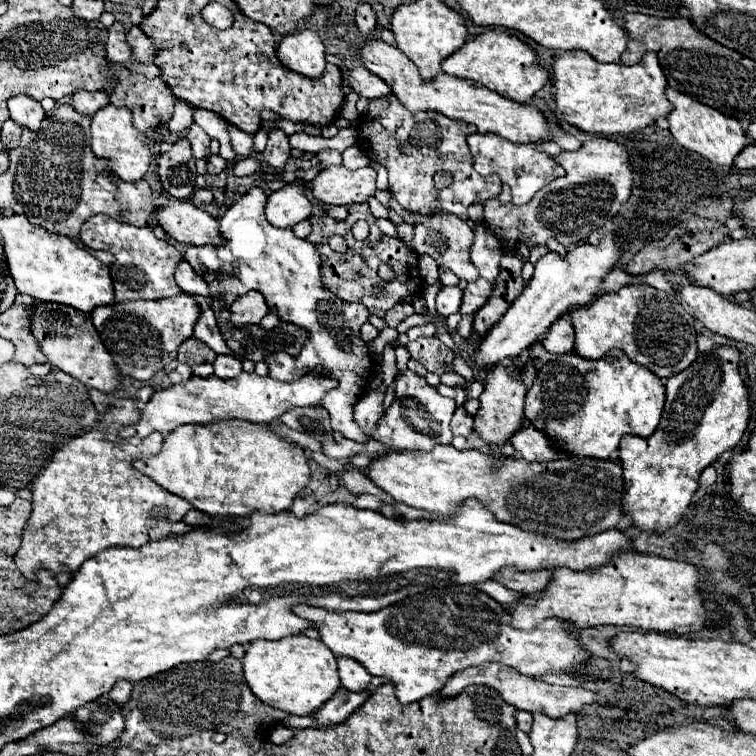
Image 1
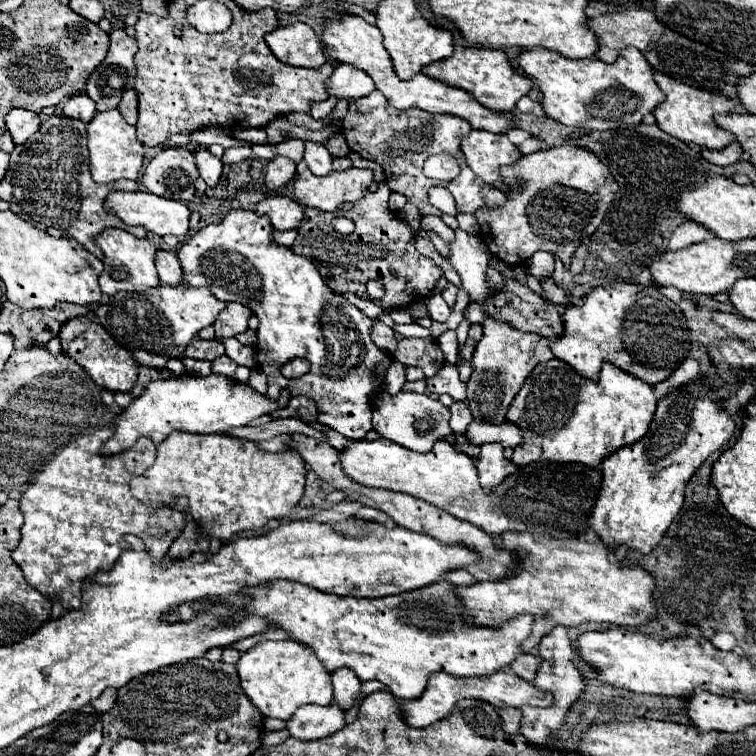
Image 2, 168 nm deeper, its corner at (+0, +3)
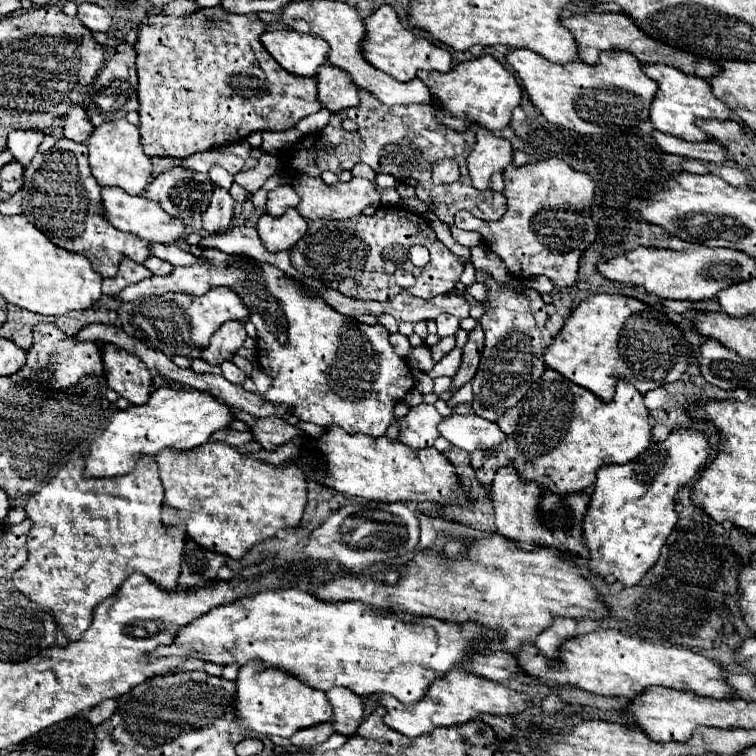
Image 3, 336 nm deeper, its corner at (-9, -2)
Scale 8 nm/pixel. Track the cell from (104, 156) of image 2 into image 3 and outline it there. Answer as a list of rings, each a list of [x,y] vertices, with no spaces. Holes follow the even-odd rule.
[[[126,118],[110,120],[94,128],[92,136],[86,142],[90,154],[90,170],[100,186],[118,186],[128,194],[140,194],[152,176],[152,160],[144,154],[140,144],[140,132]]]

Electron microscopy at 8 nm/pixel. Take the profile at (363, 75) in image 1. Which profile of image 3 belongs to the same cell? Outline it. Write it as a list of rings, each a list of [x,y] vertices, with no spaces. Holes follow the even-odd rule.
[[[320,66],[316,78],[318,98],[324,104],[324,108],[332,112],[342,112],[346,108],[360,104],[358,86],[354,86],[354,82],[350,82],[350,76],[344,70],[338,70],[338,66]]]

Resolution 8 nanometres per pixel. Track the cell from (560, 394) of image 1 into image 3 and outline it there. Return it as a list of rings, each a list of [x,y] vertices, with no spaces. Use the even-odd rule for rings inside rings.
[[[546,370],[540,380],[530,386],[524,394],[524,400],[514,408],[506,410],[506,414],[498,420],[498,426],[506,432],[506,440],[494,448],[494,452],[484,460],[484,466],[478,470],[478,480],[490,490],[494,472],[502,466],[516,468],[524,480],[536,480],[540,486],[552,490],[554,494],[570,494],[582,492],[596,482],[596,472],[606,464],[626,464],[634,460],[640,452],[644,452],[652,444],[652,416],[644,406],[644,396],[634,390],[628,382],[616,384],[616,394],[612,402],[602,402],[590,390],[570,382],[556,370]]]

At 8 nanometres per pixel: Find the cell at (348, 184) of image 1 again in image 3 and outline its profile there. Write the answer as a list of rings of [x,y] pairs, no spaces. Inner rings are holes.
[[[298,176],[294,180],[294,190],[300,196],[298,212],[306,220],[316,220],[316,218],[328,218],[328,220],[346,220],[352,216],[358,216],[364,208],[368,206],[378,206],[380,204],[380,194],[376,186],[366,180],[366,178],[352,178],[350,182],[338,182],[334,186],[328,186],[320,176]]]

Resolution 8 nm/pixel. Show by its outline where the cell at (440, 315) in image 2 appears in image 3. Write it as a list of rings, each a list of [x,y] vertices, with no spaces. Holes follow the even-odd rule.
[[[440,314],[436,318],[436,324],[438,324],[438,336],[442,336],[442,338],[452,336],[458,330],[458,320],[454,316],[450,316],[450,314]]]

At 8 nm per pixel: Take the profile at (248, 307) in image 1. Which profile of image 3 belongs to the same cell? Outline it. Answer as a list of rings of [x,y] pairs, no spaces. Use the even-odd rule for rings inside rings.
[[[226,322],[226,326],[216,330],[210,346],[202,350],[202,358],[210,364],[222,364],[224,360],[230,360],[238,348],[242,348],[246,338],[244,322]]]

